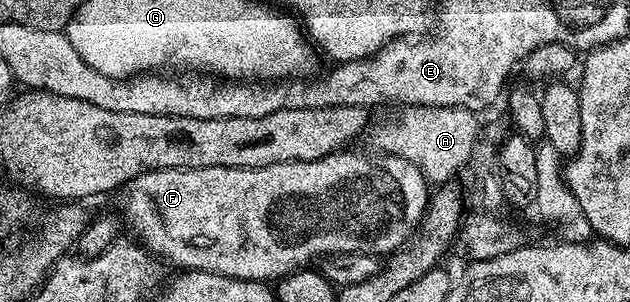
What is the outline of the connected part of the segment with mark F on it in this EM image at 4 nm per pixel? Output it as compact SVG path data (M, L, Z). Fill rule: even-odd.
M348 148L313 162L287 162L286 164L270 164L262 168L198 168L197 170L149 170L147 174L139 174L127 187L128 195L124 198L123 221L132 225L137 239L151 250L157 259L168 257L174 265L184 270L205 270L221 274L227 278L241 278L247 282L267 283L268 278L279 280L296 273L297 270L312 264L312 261L323 260L330 254L375 254L387 256L401 249L408 239L416 233L425 221L430 197L430 183L418 166L410 164L393 154L372 152L355 154L355 149Z

